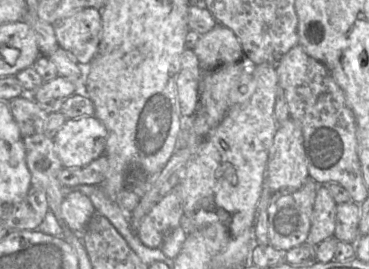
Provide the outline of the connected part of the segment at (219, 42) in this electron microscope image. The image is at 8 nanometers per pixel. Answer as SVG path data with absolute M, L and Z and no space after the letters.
M219 23L209 32L201 34L198 44L192 50L199 60L202 72L210 72L245 59L242 45L235 33Z

